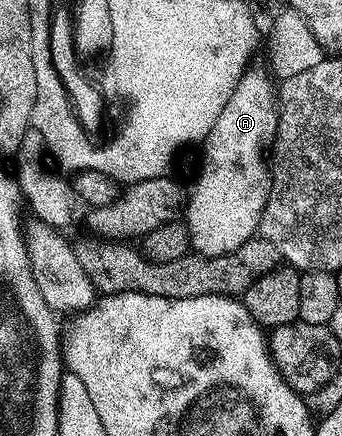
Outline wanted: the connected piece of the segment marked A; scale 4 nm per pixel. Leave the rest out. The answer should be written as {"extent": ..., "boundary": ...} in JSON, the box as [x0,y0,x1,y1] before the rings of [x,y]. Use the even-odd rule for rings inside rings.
{"extent":[184,74,278,258],"boundary":[[[266,74],[242,76],[236,90],[232,90],[232,98],[228,98],[224,110],[220,110],[220,118],[216,118],[212,130],[208,130],[205,140],[201,141],[202,169],[199,170],[194,185],[188,188],[188,199],[184,204],[184,223],[190,231],[191,249],[203,258],[234,252],[244,246],[244,242],[255,239],[270,193],[270,166],[264,153],[274,143],[278,121],[276,88],[270,82],[272,83],[271,77]]]}

